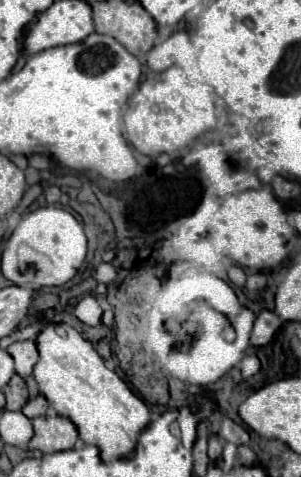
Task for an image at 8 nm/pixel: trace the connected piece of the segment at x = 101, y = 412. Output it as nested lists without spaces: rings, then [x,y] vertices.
[[[48,324],[42,330],[42,334],[38,336],[36,344],[38,344],[40,360],[34,366],[34,378],[38,382],[40,392],[48,398],[48,402],[52,404],[52,408],[56,408],[58,414],[68,416],[76,424],[80,438],[86,442],[85,444],[78,439],[72,450],[82,448],[82,446],[98,446],[102,460],[110,460],[116,456],[132,456],[138,434],[148,426],[146,404],[118,378],[118,374],[114,374],[110,368],[106,368],[104,360],[98,356],[94,346],[90,342],[86,342],[76,328],[72,328],[68,324]]]

